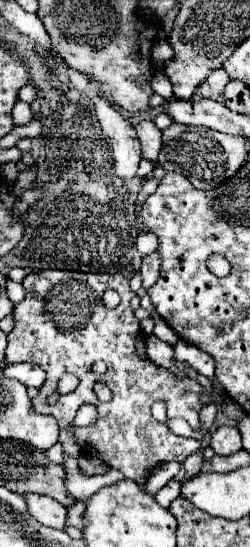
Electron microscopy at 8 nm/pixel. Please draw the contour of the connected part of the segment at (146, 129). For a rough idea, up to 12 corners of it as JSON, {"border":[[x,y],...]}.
{"border":[[146,119],[136,125],[142,155],[156,165],[160,129]]}

